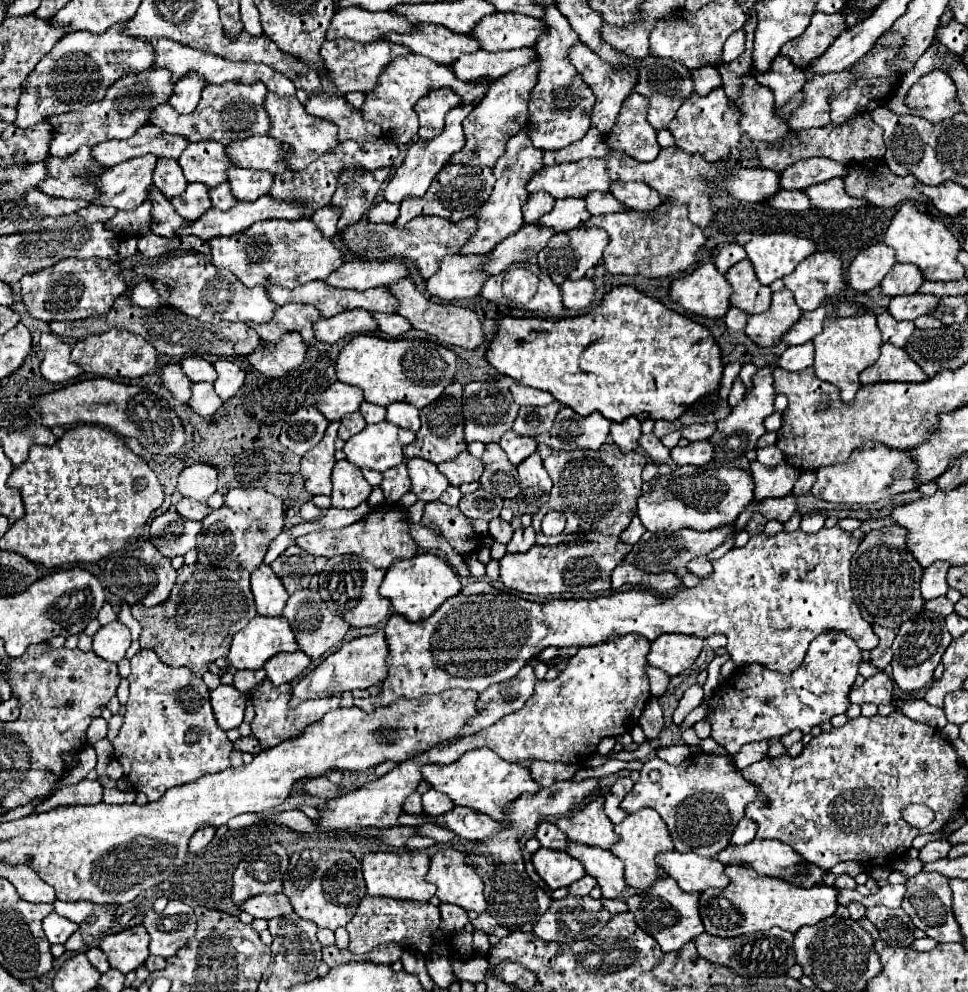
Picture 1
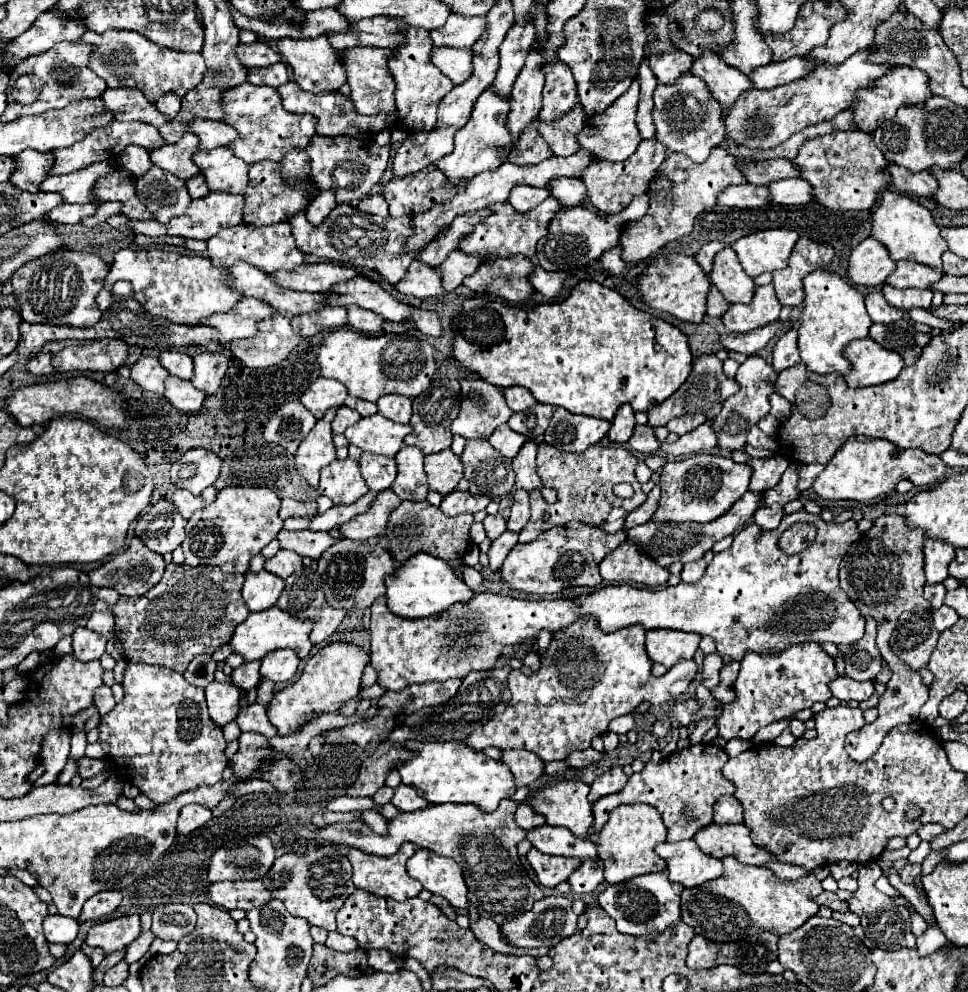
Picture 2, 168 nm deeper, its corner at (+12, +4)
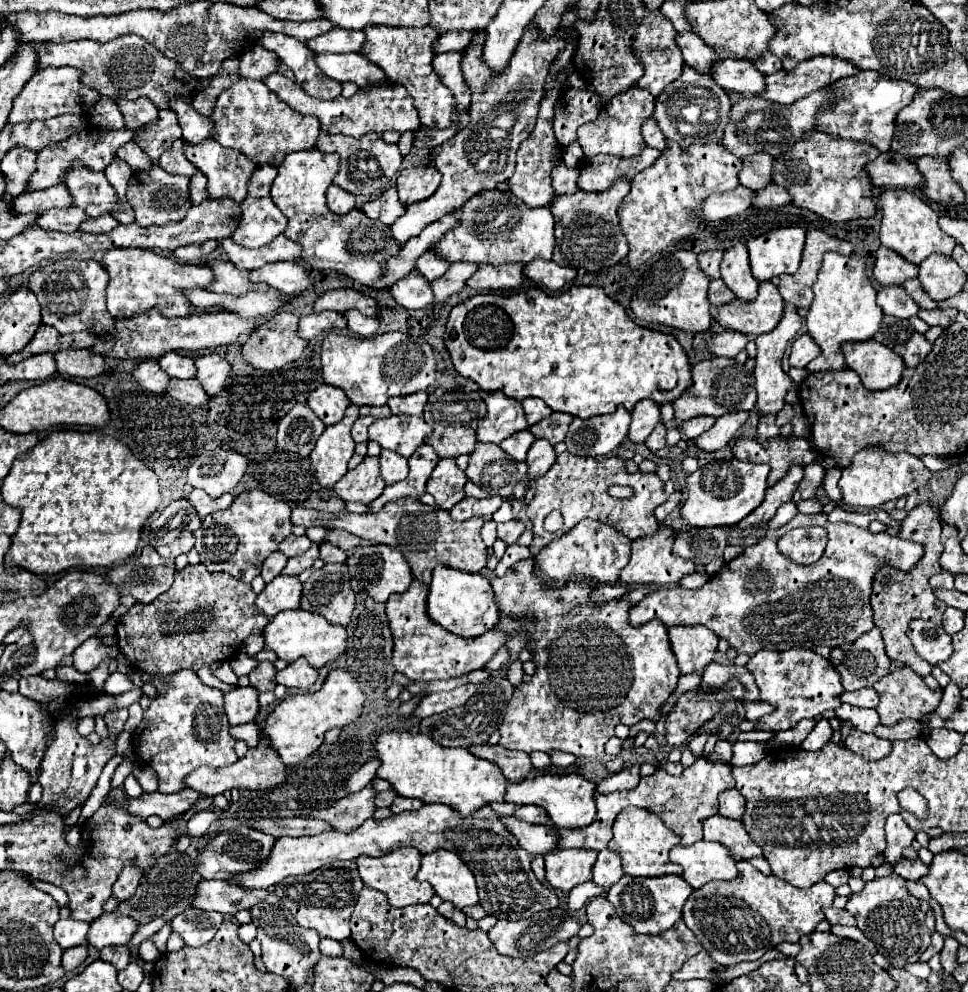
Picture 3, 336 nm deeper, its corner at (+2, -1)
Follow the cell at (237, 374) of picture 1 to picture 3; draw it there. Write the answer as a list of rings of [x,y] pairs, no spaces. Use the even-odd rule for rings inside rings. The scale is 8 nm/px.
[[[206,354],[194,360],[196,362],[196,380],[202,384],[204,392],[208,396],[216,396],[222,392],[228,372],[230,372],[230,364],[226,362],[224,356],[218,354]]]

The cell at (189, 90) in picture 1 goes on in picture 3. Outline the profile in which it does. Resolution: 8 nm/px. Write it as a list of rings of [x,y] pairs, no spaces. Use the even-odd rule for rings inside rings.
[[[160,110],[158,120],[142,126],[134,134],[134,142],[144,150],[144,154],[152,160],[158,162],[164,150],[172,146],[174,140],[182,138],[182,130],[178,126],[178,116],[172,110]]]

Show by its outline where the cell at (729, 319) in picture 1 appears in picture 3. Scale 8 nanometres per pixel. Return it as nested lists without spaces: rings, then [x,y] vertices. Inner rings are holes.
[[[718,278],[718,280],[712,280],[710,282],[710,290],[708,290],[708,300],[714,308],[722,306],[722,304],[728,304],[730,300],[734,300],[734,294],[732,290]]]

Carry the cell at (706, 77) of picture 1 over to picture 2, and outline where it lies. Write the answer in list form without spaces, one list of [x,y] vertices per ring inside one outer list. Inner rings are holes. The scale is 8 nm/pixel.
[[[682,51],[672,53],[656,53],[650,57],[650,69],[654,71],[658,83],[670,83],[682,77],[682,73],[688,73],[694,63],[694,57]]]

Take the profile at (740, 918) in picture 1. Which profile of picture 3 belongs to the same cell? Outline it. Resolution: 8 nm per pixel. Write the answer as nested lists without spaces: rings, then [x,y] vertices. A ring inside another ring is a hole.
[[[746,860],[738,862],[738,876],[728,882],[708,882],[700,890],[694,890],[684,904],[684,924],[696,934],[704,950],[710,954],[710,958],[722,966],[732,966],[738,962],[752,962],[762,958],[768,950],[776,948],[780,942],[798,942],[800,936],[810,934],[818,922],[824,920],[822,908],[832,906],[832,900],[836,896],[836,888],[818,882],[812,888],[796,888],[788,882],[782,882],[776,876],[764,876],[760,870],[756,870]]]

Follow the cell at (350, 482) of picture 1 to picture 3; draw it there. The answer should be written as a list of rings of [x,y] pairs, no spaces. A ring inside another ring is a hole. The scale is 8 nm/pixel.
[[[366,456],[354,470],[348,470],[334,484],[334,492],[344,502],[370,504],[382,494],[384,486],[386,484],[380,478],[380,462],[378,462],[378,458]]]

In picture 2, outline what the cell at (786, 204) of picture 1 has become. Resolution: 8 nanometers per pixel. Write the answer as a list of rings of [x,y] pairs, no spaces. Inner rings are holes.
[[[750,183],[728,187],[718,195],[718,205],[726,207],[740,207],[740,209],[754,209],[770,203],[770,191],[768,187],[754,187]]]

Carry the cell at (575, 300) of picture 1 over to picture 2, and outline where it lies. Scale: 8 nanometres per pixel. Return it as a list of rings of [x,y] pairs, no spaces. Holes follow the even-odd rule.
[[[536,267],[534,273],[530,275],[530,283],[534,285],[534,289],[548,299],[554,299],[560,295],[564,281],[566,281],[564,271],[558,271],[558,273],[556,271],[544,271],[542,267]]]

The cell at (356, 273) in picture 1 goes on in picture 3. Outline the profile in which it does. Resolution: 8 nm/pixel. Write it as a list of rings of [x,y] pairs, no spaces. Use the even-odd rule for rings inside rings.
[[[276,262],[256,268],[250,272],[250,282],[264,282],[270,288],[276,288],[286,294],[300,294],[312,286],[308,270],[296,262]]]

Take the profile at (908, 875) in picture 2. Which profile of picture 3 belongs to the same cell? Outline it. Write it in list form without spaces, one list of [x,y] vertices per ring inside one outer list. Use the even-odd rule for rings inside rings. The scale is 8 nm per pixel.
[[[900,858],[894,864],[894,872],[904,876],[906,880],[920,880],[924,874],[928,874],[928,866],[922,864],[920,860],[910,860],[910,858]]]

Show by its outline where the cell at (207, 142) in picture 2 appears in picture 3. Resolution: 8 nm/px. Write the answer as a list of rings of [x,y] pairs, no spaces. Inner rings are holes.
[[[172,100],[172,106],[170,110],[174,110],[178,114],[178,122],[180,122],[180,128],[184,132],[184,140],[190,142],[190,144],[198,144],[206,138],[212,136],[212,120],[198,114],[190,100]]]

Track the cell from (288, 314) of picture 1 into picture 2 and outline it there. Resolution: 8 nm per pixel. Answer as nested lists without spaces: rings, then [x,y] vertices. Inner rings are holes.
[[[244,297],[230,313],[216,313],[200,323],[216,327],[220,331],[220,343],[230,343],[234,339],[254,337],[258,321],[272,317],[274,307],[258,301],[254,297]]]

